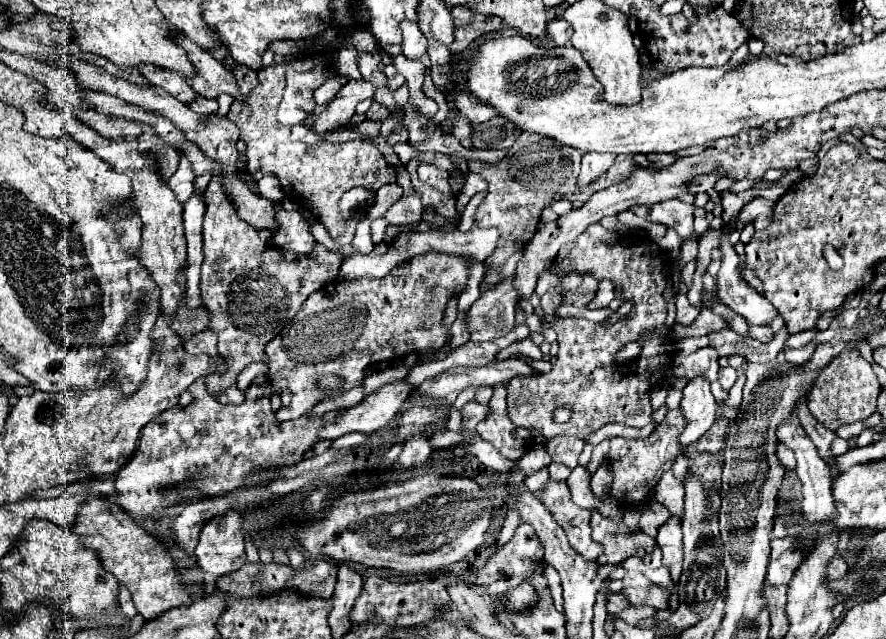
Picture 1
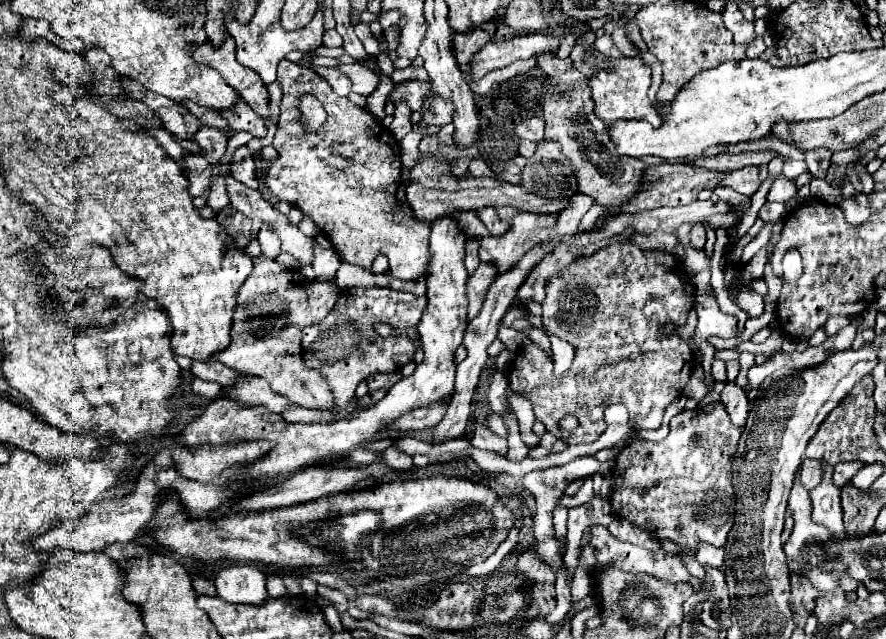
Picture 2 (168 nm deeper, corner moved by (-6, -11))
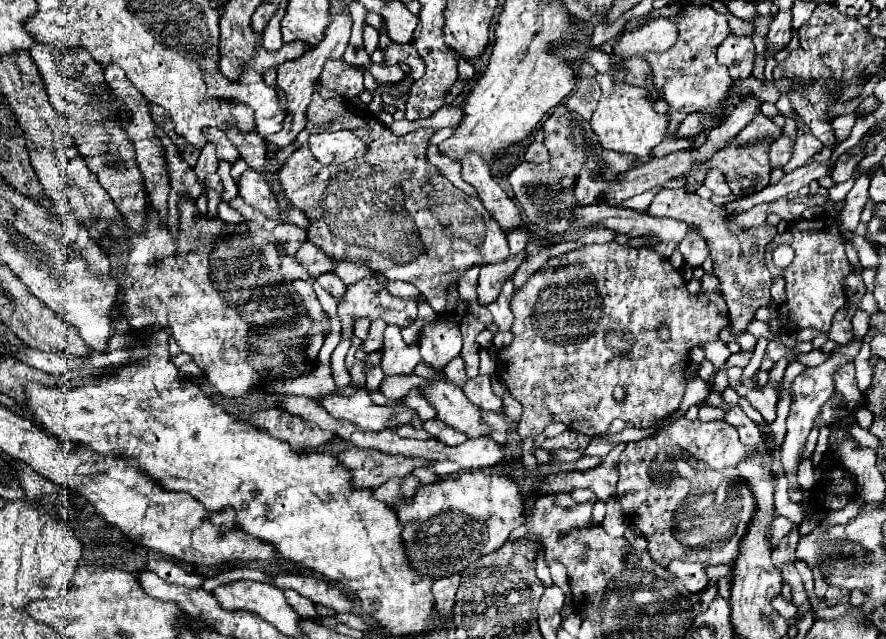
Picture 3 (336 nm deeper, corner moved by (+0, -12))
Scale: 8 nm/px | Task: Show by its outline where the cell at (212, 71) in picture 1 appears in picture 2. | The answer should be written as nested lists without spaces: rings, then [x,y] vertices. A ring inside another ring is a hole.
[[[243,101],[229,107],[229,111],[221,111],[221,117],[233,131],[249,131],[253,137],[265,137],[267,133],[263,119],[259,119],[259,115],[255,115],[255,111]]]

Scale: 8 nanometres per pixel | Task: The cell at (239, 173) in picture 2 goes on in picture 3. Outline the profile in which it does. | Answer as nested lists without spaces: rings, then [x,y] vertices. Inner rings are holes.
[[[247,170],[245,180],[239,180],[239,194],[245,198],[245,202],[249,206],[267,214],[267,218],[271,218],[271,220],[279,218],[281,208],[277,204],[277,198],[275,198],[271,186],[267,184],[267,180],[263,178],[261,172]]]

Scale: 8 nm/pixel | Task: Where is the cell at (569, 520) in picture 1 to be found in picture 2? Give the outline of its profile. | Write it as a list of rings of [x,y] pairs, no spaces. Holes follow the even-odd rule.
[[[593,525],[589,529],[589,545],[593,547],[595,551],[595,559],[601,567],[615,567],[615,569],[621,569],[625,573],[647,573],[659,581],[689,581],[689,573],[685,569],[685,565],[681,563],[681,559],[675,555],[675,553],[665,553],[665,551],[657,551],[657,553],[651,553],[643,547],[637,547],[633,543],[627,543],[627,541],[617,541],[609,531],[607,527],[603,525]]]

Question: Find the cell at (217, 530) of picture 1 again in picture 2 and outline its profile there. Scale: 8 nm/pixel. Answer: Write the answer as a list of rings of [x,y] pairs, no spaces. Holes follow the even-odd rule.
[[[229,565],[215,575],[215,587],[223,601],[229,603],[265,603],[265,573],[255,565]]]

